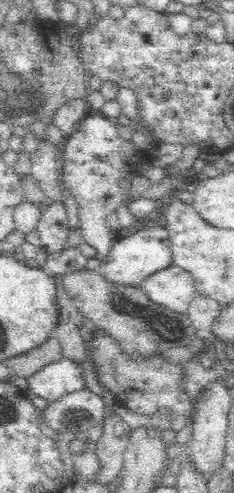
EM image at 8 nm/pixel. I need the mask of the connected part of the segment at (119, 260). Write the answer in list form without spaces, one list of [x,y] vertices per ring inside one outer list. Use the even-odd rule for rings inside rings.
[[[156,227],[135,230],[132,234],[117,239],[107,249],[105,256],[96,268],[97,274],[110,285],[136,287],[156,271],[171,265],[173,258],[170,234],[166,228]]]

